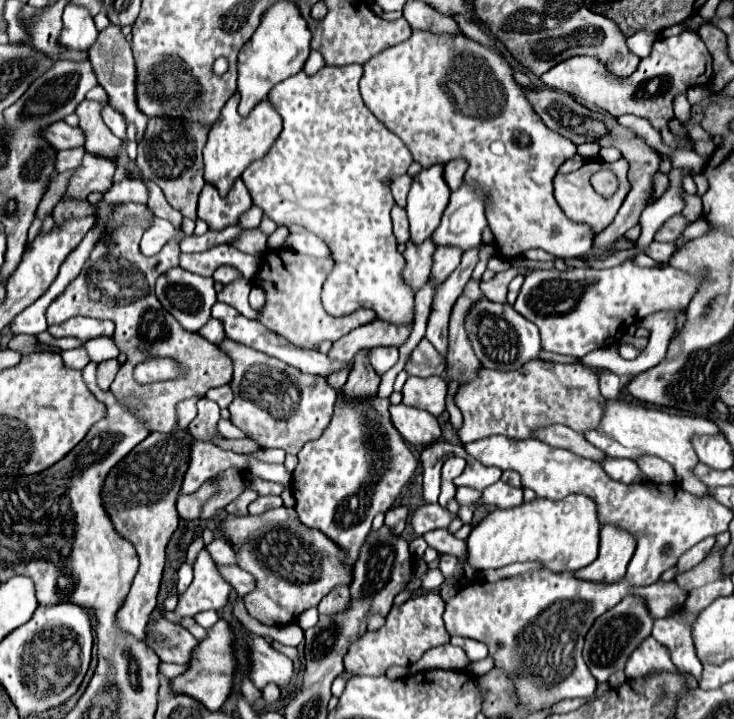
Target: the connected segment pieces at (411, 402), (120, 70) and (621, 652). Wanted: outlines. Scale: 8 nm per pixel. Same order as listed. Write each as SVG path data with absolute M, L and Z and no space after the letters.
M409 376L403 386L403 404L427 410L433 416L439 416L445 410L445 398L447 384L441 376L431 378Z
M109 24L105 30L99 32L95 44L89 48L89 62L93 64L97 82L103 86L103 90L111 98L111 106L115 106L127 118L127 122L133 122L137 126L137 142L139 142L145 132L145 126L147 126L147 116L137 106L137 94L135 94L137 68L135 68L135 60L131 54L131 46L125 40L125 36L121 34L119 26Z
M625 596L619 604L601 614L587 632L583 648L583 660L591 670L591 674L597 678L597 682L607 682L607 678L613 672L625 668L629 654L651 634L651 628L653 618L649 616L649 610L645 610L645 602L633 596Z

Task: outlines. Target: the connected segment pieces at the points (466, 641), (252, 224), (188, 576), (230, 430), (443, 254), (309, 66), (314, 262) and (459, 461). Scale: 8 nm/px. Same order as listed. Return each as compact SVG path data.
M453 636L453 638L451 638L451 644L463 648L465 654L467 654L467 658L469 658L469 662L477 662L477 660L487 658L487 646L481 644L481 642L477 642L477 640L471 640L471 638L457 638L457 636Z
M251 206L251 210L249 210L249 212L245 212L245 216L241 216L239 226L241 226L241 228L257 228L257 226L261 224L261 218L263 218L261 208Z
M183 564L179 568L179 578L177 578L177 594L183 594L187 590L187 586L191 584L193 580L193 570L189 564Z
M223 418L219 420L219 434L227 439L241 439L245 436L239 428L235 428L229 420L223 420Z
M437 248L433 252L433 266L431 266L431 280L435 284L441 284L447 280L447 276L459 266L461 260L461 252L457 252L455 248Z
M311 50L309 58L307 58L305 66L303 66L303 72L305 72L305 74L313 74L313 72L317 72L317 70L319 70L319 68L323 68L323 66L325 66L323 56L321 56L317 50Z
M267 248L261 254L261 268L253 278L253 286L265 292L265 304L257 310L257 322L267 330L283 336L297 348L317 350L323 340L339 340L349 334L353 328L375 320L375 312L355 310L349 316L331 316L323 310L321 304L321 286L325 276L331 272L331 258L313 258L307 254L297 254L291 248Z
M449 457L443 464L443 470L441 470L441 486L449 486L449 482L453 482L453 478L458 477L464 470L466 461L460 457Z

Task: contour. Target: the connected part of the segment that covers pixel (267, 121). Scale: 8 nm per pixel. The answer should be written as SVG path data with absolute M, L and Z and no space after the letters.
M233 94L227 100L227 104L221 110L219 120L211 126L209 140L207 140L205 148L203 148L205 180L207 180L207 184L213 184L217 188L221 198L227 196L233 182L243 174L243 170L251 162L263 158L271 150L277 136L281 134L281 116L271 108L271 104L267 104L267 100L257 104L257 108L253 108L253 112L247 118L239 116L237 100L239 100L237 94Z

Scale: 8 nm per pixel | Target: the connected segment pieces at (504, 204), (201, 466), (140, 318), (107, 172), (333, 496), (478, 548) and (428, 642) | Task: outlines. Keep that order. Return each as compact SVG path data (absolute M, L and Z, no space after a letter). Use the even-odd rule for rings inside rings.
M413 30L413 34L397 44L397 46L391 46L391 48L385 48L383 52L379 52L377 56L373 56L369 62L365 62L363 66L363 78L359 82L359 90L361 90L361 96L363 96L363 102L365 106L373 112L373 116L383 122L393 134L397 134L401 140L405 140L407 148L413 152L413 158L415 162L419 162L423 168L431 168L433 164L447 164L449 160L455 160L455 158L463 158L467 160L469 168L465 172L465 178L463 182L465 184L473 184L473 186L479 186L483 192L485 192L485 214L487 214L487 222L489 222L489 228L495 236L495 248L499 252L499 258L505 258L505 260L513 260L513 258L521 258L527 250L531 248L541 248L545 252L551 252L559 258L581 258L583 254L587 254L591 250L591 240L593 240L593 228L585 222L573 222L569 220L563 210L559 208L555 196L553 196L553 178L557 174L557 170L561 168L561 164L565 164L569 158L573 158L577 154L577 146L567 140L565 136L559 136L555 132L551 132L543 122L541 118L533 112L533 106L529 106L529 100L525 98L525 90L521 90L521 86L515 82L515 76L513 76L513 70L511 66L505 62L505 58L489 48L489 46L483 46L471 38L467 38L465 34L457 34L457 36L451 36L451 34L433 34L433 32L423 32L423 30Z
M193 439L189 468L183 478L181 494L197 492L205 480L217 476L217 472L223 472L225 468L231 468L231 466L241 468L243 472L249 470L247 456L235 454L235 452L225 452L225 450L217 448L215 444Z
M131 160L127 164L127 178L145 182L145 186L149 190L147 206L121 204L115 208L113 220L105 232L105 236L99 240L99 246L95 248L95 252L91 252L91 258L85 262L81 276L77 276L77 280L73 280L73 284L69 284L69 288L61 296L57 296L57 300L53 300L53 304L47 308L47 324L49 326L63 324L65 320L69 320L73 316L111 320L115 324L113 340L115 340L119 352L125 352L125 356L127 356L127 362L121 366L121 370L117 372L117 378L111 384L111 392L129 410L133 408L131 410L133 416L149 432L171 432L175 426L175 406L181 400L187 400L193 396L203 398L207 394L207 390L213 386L229 384L233 366L231 366L231 360L221 350L217 350L215 344L207 342L205 338L201 338L195 332L187 332L185 328L181 328L181 324L177 320L173 320L173 316L169 312L165 312L165 308L161 308L161 302L157 300L157 296L153 296L155 280L169 268L177 266L179 240L171 240L169 246L165 246L159 254L155 254L151 258L143 258L143 254L139 250L141 232L149 226L149 220L153 216L151 212L155 212L155 214L159 212L159 216L169 220L175 228L181 228L183 216L175 208L171 208L169 202L165 200L163 192L141 174L135 160ZM103 256L115 258L115 260L109 260L111 272L101 274L101 276L97 276L95 272L89 272L89 268L93 266L93 258L103 258ZM139 272L141 272L141 276L139 276ZM109 278L115 278L115 280L109 280ZM149 356L175 358L187 370L187 376L181 380L165 382L165 384L151 384L151 386L137 384L133 380L131 372L141 360L145 360Z
M85 154L83 164L75 168L75 174L67 188L67 196L87 198L87 194L99 188L105 194L113 186L113 174L115 174L115 164L111 160Z
M375 396L363 402L343 402L339 398L335 404L335 416L325 428L323 436L315 442L305 444L297 456L299 464L293 470L291 492L297 502L295 512L299 514L299 520L305 526L317 528L333 538L333 542L337 542L347 552L347 566L353 567L359 556L359 548L371 530L371 520L377 512L387 512L391 508L401 488L409 482L419 464L417 458L409 452L401 434L391 424L389 400Z
M571 494L563 500L535 498L517 508L509 508L509 510L497 508L489 512L471 530L467 538L467 564L473 566L475 570L489 570L489 568L501 568L513 562L539 562L543 564L543 568L551 572L575 572L577 568L589 566L597 558L599 530L601 530L601 524L597 520L597 508L587 496Z
M431 592L413 596L405 604L393 606L387 614L385 626L381 626L377 632L365 632L355 642L351 642L343 658L345 670L357 676L383 676L389 666L411 666L429 648L447 644L449 634L443 624L443 608L445 604L439 594Z

